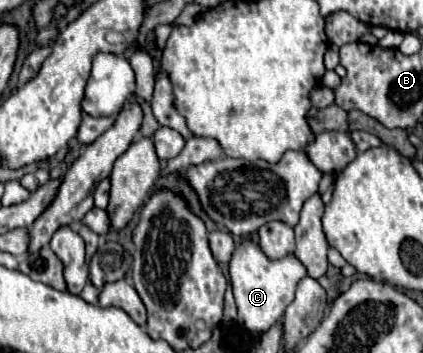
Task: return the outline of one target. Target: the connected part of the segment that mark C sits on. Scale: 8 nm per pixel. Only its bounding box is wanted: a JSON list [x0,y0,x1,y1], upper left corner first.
[229,239,307,337]

